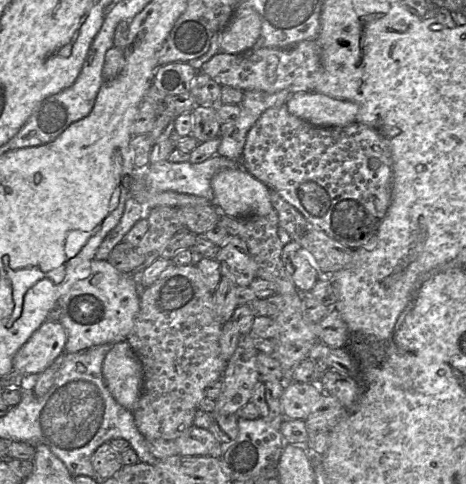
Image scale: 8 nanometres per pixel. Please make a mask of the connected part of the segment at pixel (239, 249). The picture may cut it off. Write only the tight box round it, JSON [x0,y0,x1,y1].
[215,235,257,287]

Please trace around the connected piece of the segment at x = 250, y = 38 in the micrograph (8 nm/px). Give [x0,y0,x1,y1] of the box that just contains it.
[221,3,262,54]

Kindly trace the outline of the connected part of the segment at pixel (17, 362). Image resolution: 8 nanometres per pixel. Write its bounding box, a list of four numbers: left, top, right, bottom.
[13,321,67,374]

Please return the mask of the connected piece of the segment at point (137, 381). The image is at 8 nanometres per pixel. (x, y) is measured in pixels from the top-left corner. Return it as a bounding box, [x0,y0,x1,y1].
[102,341,143,412]

